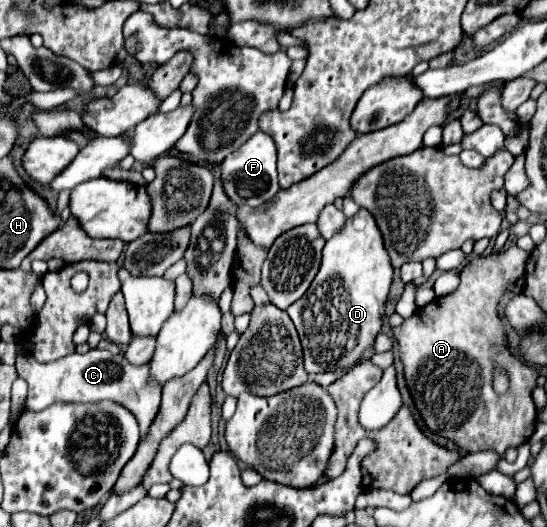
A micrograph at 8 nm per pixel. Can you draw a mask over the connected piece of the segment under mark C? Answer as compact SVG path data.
M90 349L88 353L72 353L52 363L38 363L32 355L18 355L16 369L22 379L28 383L28 399L26 409L28 411L42 411L52 403L86 403L86 401L102 401L110 399L134 413L138 419L140 429L140 441L146 437L152 419L158 413L160 407L160 395L162 389L150 381L148 377L148 365L136 367L128 365L124 355L114 355L104 349Z

